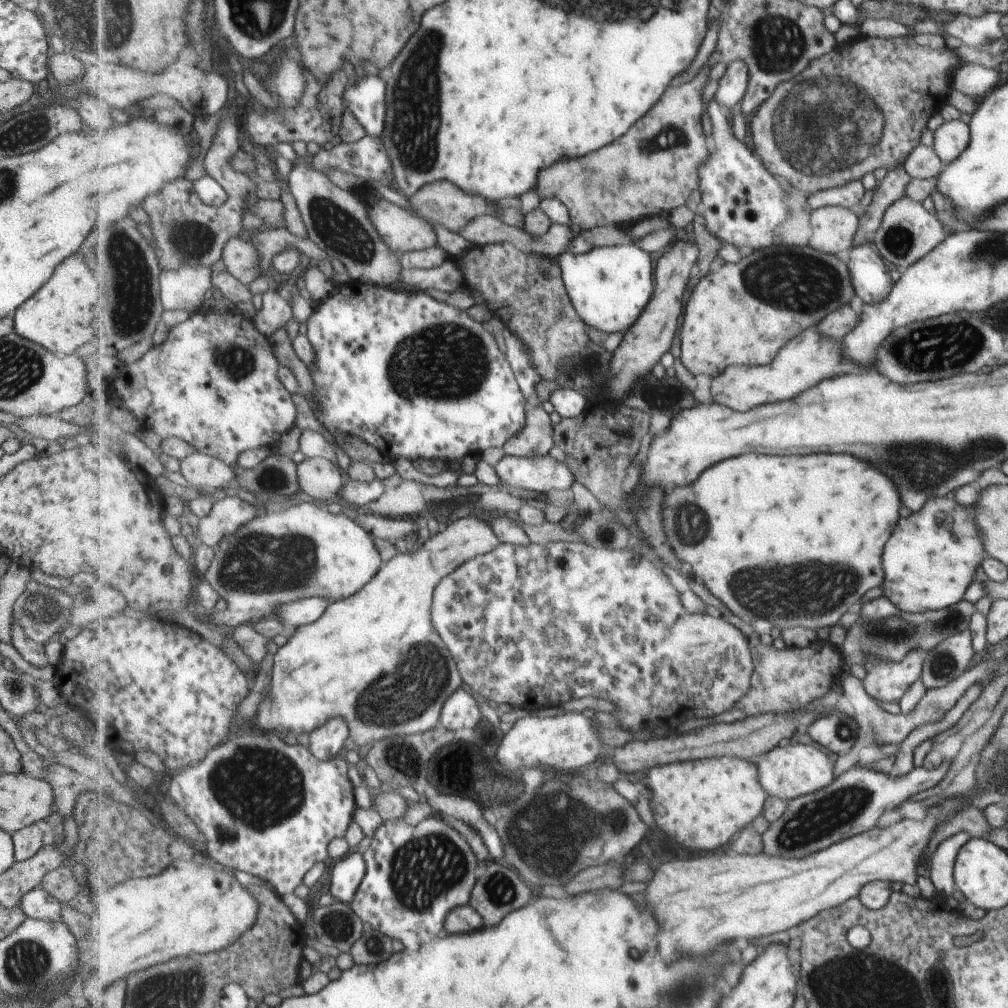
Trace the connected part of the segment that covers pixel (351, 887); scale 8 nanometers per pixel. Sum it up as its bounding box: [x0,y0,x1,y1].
[330,850,367,904]

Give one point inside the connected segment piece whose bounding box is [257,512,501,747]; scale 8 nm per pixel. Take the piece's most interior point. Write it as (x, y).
(385, 633)

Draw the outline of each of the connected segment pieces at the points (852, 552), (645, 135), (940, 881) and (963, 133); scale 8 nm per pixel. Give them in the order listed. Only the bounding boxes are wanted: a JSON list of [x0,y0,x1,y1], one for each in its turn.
[[663,454,901,631],[532,63,711,230],[926,832,970,899],[931,119,970,166]]

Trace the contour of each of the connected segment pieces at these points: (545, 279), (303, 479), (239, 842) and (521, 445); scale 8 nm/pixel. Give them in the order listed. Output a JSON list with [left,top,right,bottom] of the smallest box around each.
[[459,243,591,380],[297,458,345,500],[168,728,357,895],[503,407,553,456]]

